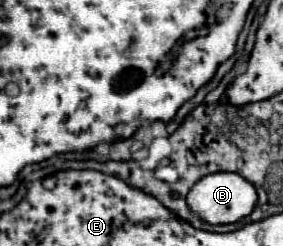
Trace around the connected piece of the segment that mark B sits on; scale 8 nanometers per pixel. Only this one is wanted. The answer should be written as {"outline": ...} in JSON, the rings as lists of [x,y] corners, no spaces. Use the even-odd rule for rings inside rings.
{"outline":[[[216,172],[216,174],[208,174],[202,180],[198,180],[192,186],[186,202],[192,208],[192,212],[200,214],[206,222],[210,222],[210,224],[230,224],[230,222],[238,222],[238,220],[252,214],[252,210],[258,202],[258,194],[254,190],[254,184],[248,182],[246,178],[242,178],[240,174],[236,174],[236,172]]]}

